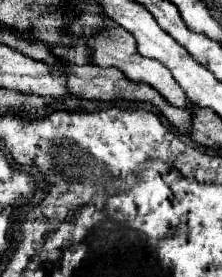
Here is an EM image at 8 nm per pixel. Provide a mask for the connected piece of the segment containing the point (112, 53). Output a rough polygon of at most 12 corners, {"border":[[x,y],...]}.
{"border":[[116,25],[108,39],[86,39],[92,63],[116,67],[154,87],[174,107],[194,103],[160,61],[142,57]]}

